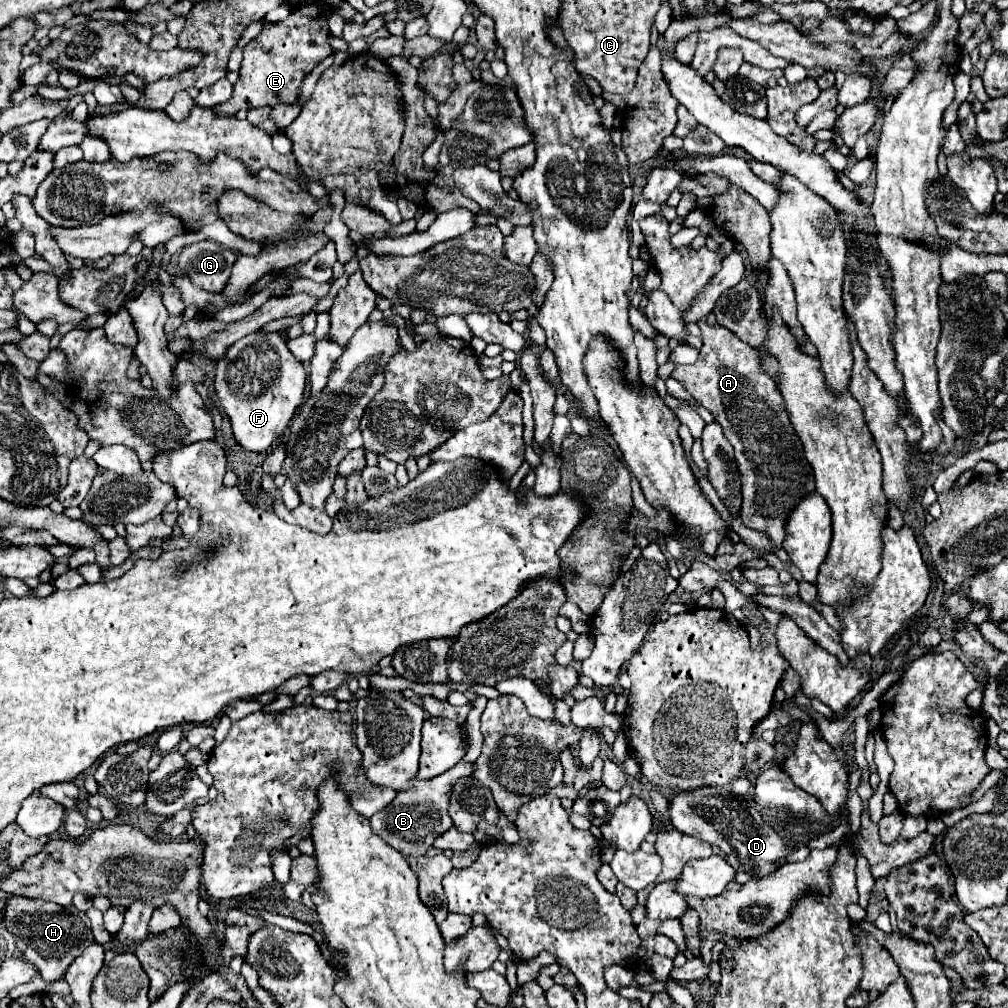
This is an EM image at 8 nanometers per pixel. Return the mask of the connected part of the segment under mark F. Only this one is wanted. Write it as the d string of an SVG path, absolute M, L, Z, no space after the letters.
M258 330L232 344L226 356L216 364L216 396L230 416L234 438L252 452L268 452L286 432L296 408L302 404L306 370L286 346L284 332Z

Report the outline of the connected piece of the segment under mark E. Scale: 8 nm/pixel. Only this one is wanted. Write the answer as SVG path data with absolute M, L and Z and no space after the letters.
M302 4L292 8L292 14L280 24L264 24L260 36L248 42L244 48L244 60L240 66L240 78L234 84L234 96L214 106L216 116L234 116L238 110L250 110L258 106L276 106L276 104L294 104L300 96L302 80L326 58L332 54L330 48L330 28L328 28L328 10L322 10L316 4Z

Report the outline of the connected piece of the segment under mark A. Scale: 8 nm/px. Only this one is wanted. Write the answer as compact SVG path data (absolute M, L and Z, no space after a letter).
M698 320L702 330L700 356L690 366L676 366L672 378L722 426L726 440L734 446L734 458L742 474L742 508L740 520L746 528L764 532L772 550L784 540L784 520L788 512L808 494L814 492L814 472L804 458L790 418L784 410L782 396L760 366L758 352L742 344L730 330Z

